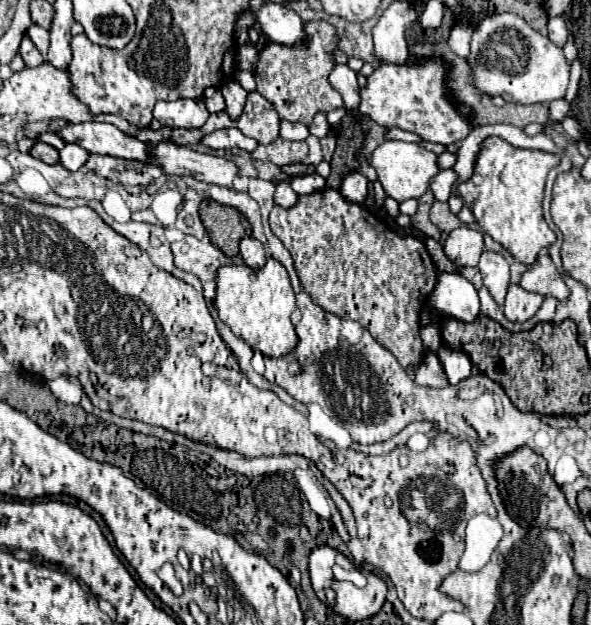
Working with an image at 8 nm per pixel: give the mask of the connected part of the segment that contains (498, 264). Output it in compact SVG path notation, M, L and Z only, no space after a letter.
M483 252L479 260L479 270L483 274L483 284L487 286L493 300L503 306L509 288L509 264L499 252Z

